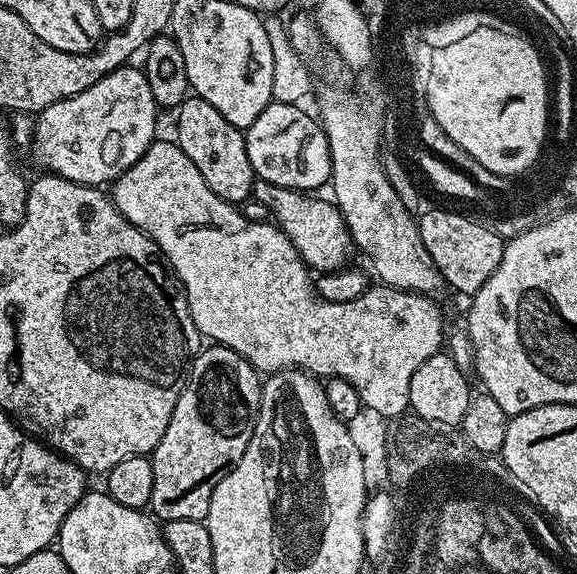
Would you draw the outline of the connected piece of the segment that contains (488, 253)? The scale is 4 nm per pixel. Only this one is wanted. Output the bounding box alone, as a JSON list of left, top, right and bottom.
[417,210,504,296]

